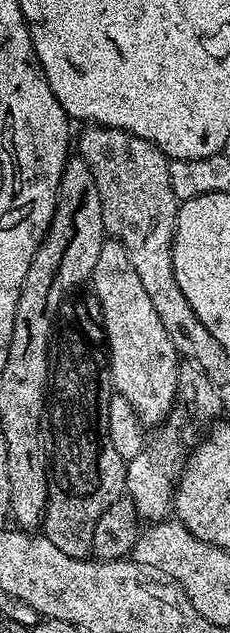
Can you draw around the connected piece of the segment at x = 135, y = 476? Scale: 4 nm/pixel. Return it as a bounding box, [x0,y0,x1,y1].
[126,414,189,521]

